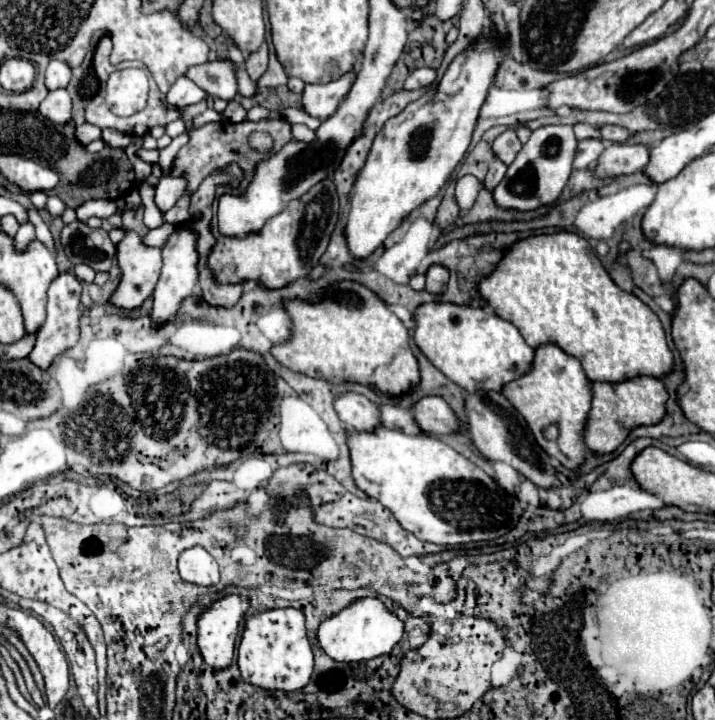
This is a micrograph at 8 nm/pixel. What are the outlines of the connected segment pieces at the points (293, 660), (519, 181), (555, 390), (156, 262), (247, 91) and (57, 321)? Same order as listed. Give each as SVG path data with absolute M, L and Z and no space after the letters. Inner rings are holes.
M292 607L256 613L246 619L238 647L238 667L246 683L267 691L291 692L302 689L311 680L314 654L306 637L304 619L304 613Z
M544 125L540 129L534 129L528 143L522 147L518 157L510 163L504 179L494 189L496 203L506 209L530 211L558 199L560 191L568 181L568 175L572 173L576 143L578 141L570 125Z
M556 343L538 345L534 349L532 369L520 379L506 383L502 387L502 395L516 407L516 411L520 411L536 443L550 457L558 459L568 469L576 469L582 463L588 453L582 439L582 429L590 411L592 391L590 381L576 357L564 353Z
M114 214L108 218L109 223L115 227L124 230L124 237L122 241L116 245L116 257L118 257L118 265L122 269L122 279L120 279L120 285L116 289L116 293L110 297L110 301L116 305L116 307L124 307L124 309L132 309L132 307L138 307L144 303L144 299L148 295L152 295L154 287L156 287L156 281L160 277L160 269L162 269L162 255L160 255L160 249L154 249L154 247L144 247L140 243L140 237L125 229L122 224L122 217L120 214Z
M242 65L236 69L236 75L238 75L238 91L240 91L240 95L254 97L258 93L258 85L252 83L252 79L248 77L248 73L246 73L246 69Z
M60 273L52 281L52 285L48 289L48 315L46 315L42 329L38 331L38 341L27 357L40 369L46 369L58 353L70 349L78 341L78 319L82 315L80 293L82 293L82 287L74 273Z

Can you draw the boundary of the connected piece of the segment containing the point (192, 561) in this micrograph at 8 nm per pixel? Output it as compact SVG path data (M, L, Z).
M200 545L184 549L178 557L178 573L184 581L196 585L214 585L218 583L218 563L216 559Z

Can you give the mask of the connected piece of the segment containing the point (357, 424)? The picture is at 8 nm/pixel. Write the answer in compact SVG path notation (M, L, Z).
M352 391L340 393L334 399L334 411L348 431L370 431L380 425L380 419L376 419L376 405L364 395Z

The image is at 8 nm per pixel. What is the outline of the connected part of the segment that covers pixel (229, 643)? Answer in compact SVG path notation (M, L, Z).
M224 595L210 603L206 611L198 617L198 649L204 657L204 661L214 669L226 669L234 657L234 647L238 639L238 627L244 621L246 611L250 609L250 599L242 595Z

